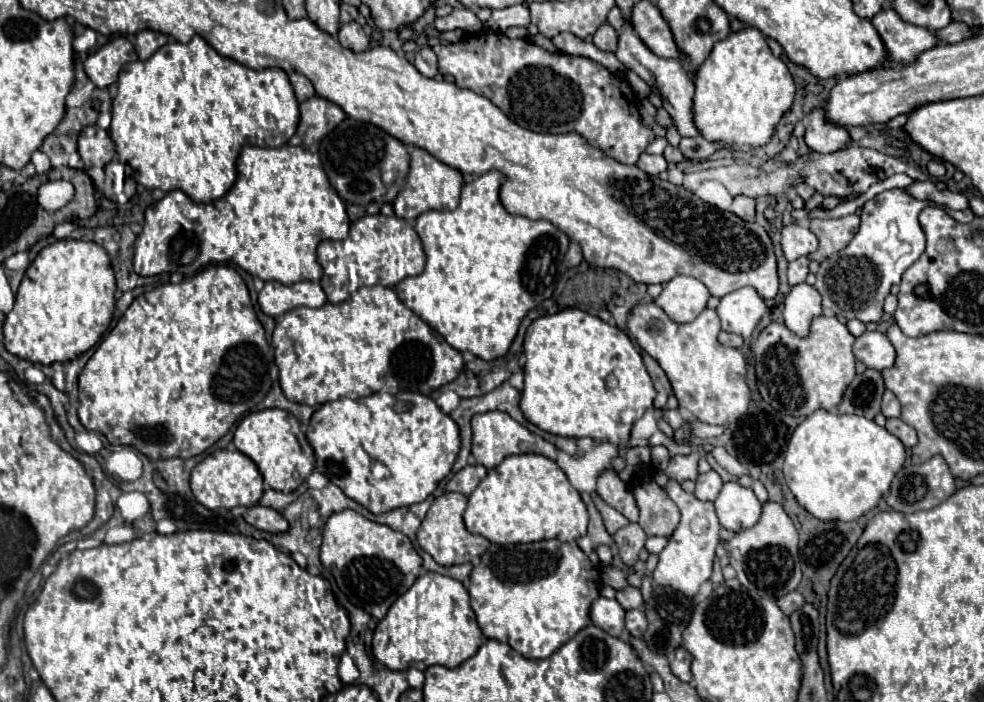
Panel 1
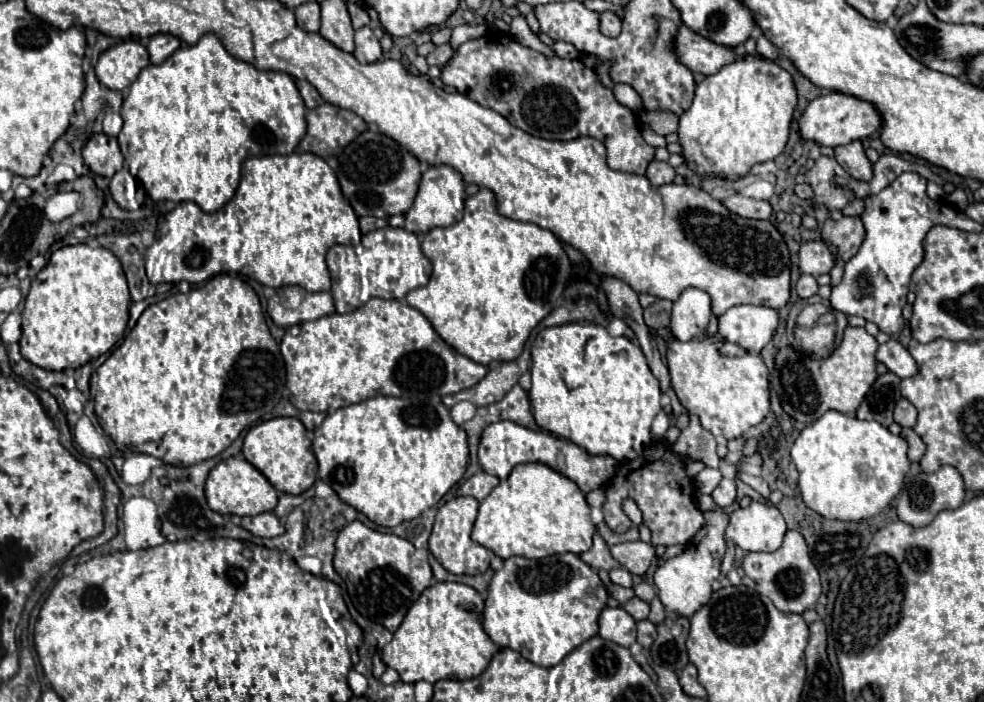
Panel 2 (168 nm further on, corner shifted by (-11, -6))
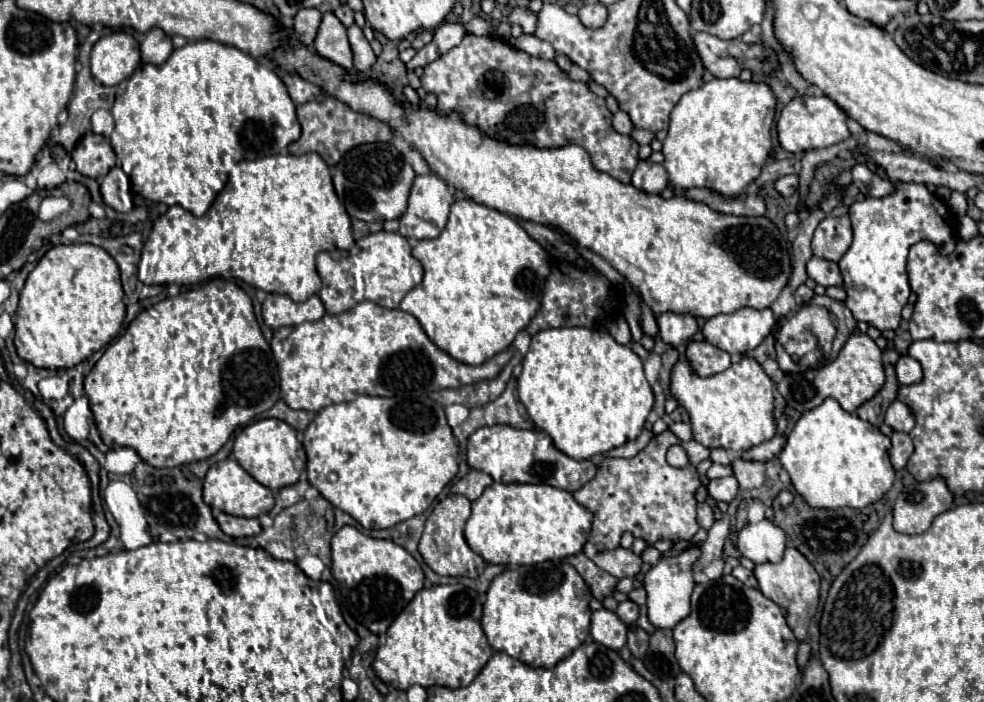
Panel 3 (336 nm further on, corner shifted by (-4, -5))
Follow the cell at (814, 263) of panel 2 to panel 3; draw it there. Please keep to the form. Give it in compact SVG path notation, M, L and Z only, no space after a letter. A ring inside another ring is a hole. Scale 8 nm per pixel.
M812 257L806 263L806 271L808 271L808 277L814 279L822 287L842 285L842 277L840 277L838 265L834 261L822 261L820 257Z

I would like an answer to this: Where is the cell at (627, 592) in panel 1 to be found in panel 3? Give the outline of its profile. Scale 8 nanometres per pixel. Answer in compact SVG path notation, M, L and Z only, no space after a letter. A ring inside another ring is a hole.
M630 599L622 601L622 603L618 605L618 609L616 609L616 615L618 615L618 617L620 617L620 619L626 623L626 625L636 623L638 613L640 613L640 607L638 607L634 601L630 601Z

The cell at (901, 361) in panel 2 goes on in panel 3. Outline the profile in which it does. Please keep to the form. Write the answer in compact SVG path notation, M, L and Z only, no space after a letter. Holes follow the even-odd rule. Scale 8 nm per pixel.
M902 355L896 365L896 375L898 375L898 381L902 385L910 385L910 383L918 383L922 379L922 367L916 359L912 359L910 355Z

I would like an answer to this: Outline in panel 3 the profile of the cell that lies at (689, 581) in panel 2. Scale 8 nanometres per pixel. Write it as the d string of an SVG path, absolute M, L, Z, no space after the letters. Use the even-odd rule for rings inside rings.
M692 543L690 547L686 547L676 557L674 555L662 557L646 573L646 577L644 577L644 589L648 593L646 605L648 605L648 617L654 623L654 627L672 629L678 621L682 621L684 617L690 615L690 597L692 597L692 591L694 591L694 585L696 585L692 573L694 573L694 563L698 561L700 555L702 555L700 545Z

